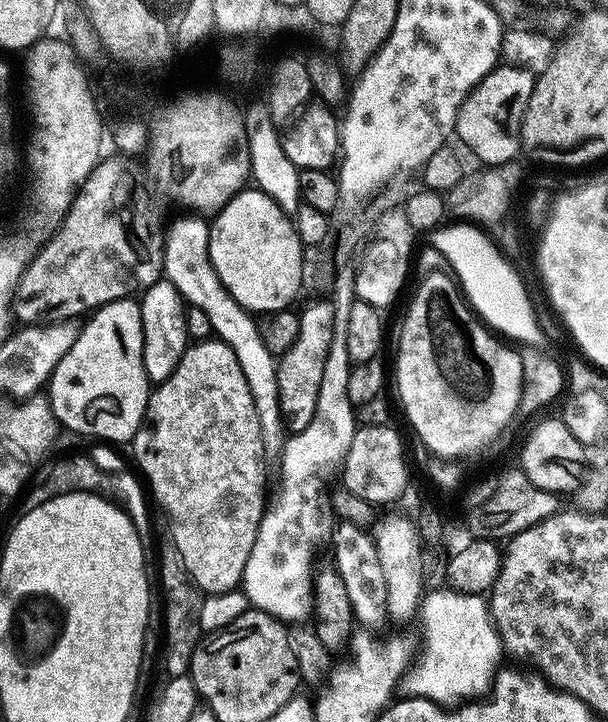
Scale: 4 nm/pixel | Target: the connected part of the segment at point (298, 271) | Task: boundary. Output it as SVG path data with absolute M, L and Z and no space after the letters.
M245 190L232 199L225 208L215 213L209 227L209 256L214 270L226 290L252 314L271 314L285 311L304 283L305 245L300 243L291 215L280 208L274 198L259 190Z

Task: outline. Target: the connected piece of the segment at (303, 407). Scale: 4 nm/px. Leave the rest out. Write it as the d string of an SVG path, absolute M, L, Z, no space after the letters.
M327 299L319 300L322 301L299 313L298 338L279 357L276 365L280 413L289 433L306 430L306 426L310 426L314 418L314 406L318 406L318 388L322 386L322 374L330 354L334 335L334 306Z

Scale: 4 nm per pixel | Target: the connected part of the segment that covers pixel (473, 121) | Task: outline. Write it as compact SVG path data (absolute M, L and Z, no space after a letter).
M497 66L473 85L461 101L456 111L454 136L455 139L466 142L470 150L474 150L477 161L491 166L517 159L518 136L514 131L514 117L526 110L534 87L534 76L528 70L524 66Z

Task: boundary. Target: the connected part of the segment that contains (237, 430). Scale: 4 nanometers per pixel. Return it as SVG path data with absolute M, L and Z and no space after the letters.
M217 338L189 343L188 349L184 351L178 362L178 366L174 366L170 378L159 381L149 391L144 420L140 424L135 438L130 441L131 448L133 454L136 455L136 464L140 467L141 473L139 472L139 475L143 477L150 489L151 499L155 503L157 500L168 511L168 524L172 527L170 543L178 550L192 583L200 589L201 593L210 596L237 591L241 587L244 578L246 558L250 558L250 550L254 550L254 538L258 538L258 526L264 517L266 507L264 487L268 484L268 468L264 465L266 457L264 443L262 442L262 430L258 426L258 410L254 410L254 398L250 394L250 386L246 386L246 377L242 374L242 369L234 356L234 351L230 350L230 346Z

